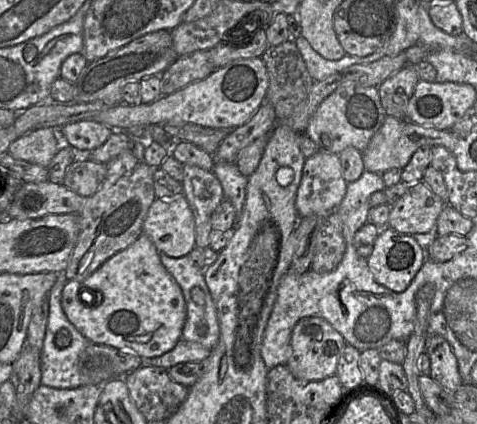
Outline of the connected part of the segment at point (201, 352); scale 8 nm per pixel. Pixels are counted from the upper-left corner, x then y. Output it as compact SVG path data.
M180 338L173 349L161 356L144 359L144 363L168 369L183 362L202 362L209 356L210 352L211 350L197 342Z

